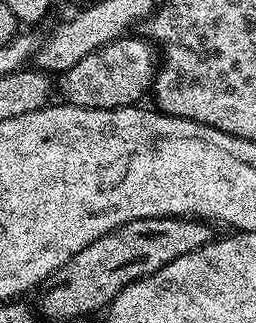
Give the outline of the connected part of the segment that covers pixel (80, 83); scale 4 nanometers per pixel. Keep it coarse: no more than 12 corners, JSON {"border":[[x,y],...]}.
{"border":[[146,38],[114,39],[57,79],[75,107],[136,106],[157,55]]}

